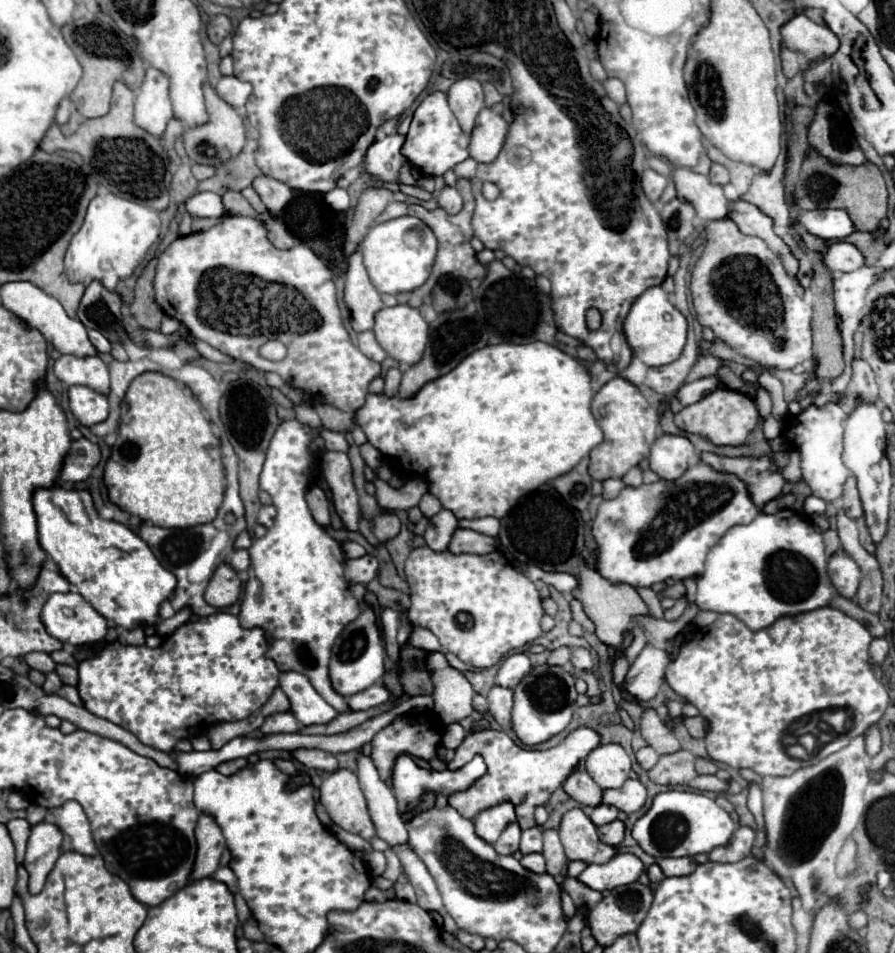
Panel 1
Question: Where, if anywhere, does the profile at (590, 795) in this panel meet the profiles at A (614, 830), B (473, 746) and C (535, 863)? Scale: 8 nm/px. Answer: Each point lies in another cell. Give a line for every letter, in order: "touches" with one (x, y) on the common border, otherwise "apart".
A: apart
B: touches (569, 775)
C: apart

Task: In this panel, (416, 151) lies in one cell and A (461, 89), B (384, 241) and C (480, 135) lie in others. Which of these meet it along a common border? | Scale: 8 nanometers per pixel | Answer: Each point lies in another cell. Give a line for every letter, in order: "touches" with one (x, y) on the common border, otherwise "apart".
A: touches (455, 116)
B: apart
C: touches (467, 145)

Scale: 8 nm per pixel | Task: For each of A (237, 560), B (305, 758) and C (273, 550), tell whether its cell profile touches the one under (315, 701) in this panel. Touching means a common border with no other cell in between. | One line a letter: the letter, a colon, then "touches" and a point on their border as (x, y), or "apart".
A: apart
B: apart
C: touches (313, 688)

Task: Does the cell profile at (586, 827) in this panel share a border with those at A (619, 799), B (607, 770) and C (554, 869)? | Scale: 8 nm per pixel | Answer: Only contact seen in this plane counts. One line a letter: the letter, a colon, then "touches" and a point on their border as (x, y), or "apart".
A: apart
B: apart
C: touches (562, 846)

